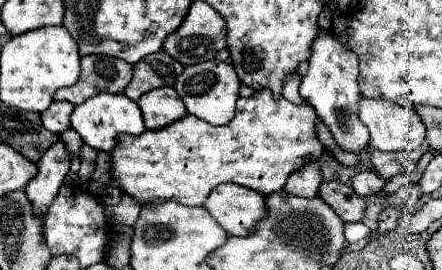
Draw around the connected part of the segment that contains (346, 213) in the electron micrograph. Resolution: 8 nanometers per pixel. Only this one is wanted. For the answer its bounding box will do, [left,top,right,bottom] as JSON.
[319,181,365,223]

